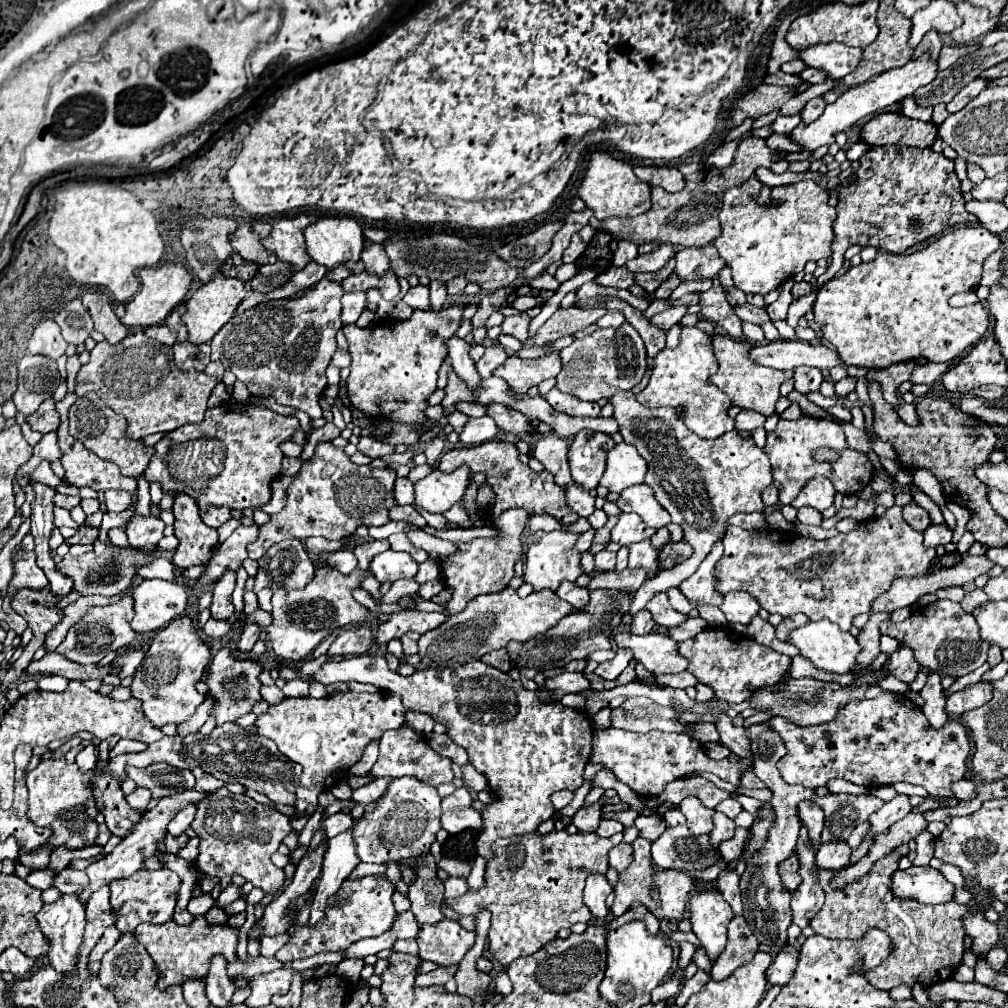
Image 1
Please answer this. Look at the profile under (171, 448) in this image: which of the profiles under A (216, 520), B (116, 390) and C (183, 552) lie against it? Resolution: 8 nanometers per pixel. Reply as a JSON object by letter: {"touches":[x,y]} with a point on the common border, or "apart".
{"A":{"touches":[217,506]},"B":{"touches":[188,423]},"C":{"touches":[193,498]}}

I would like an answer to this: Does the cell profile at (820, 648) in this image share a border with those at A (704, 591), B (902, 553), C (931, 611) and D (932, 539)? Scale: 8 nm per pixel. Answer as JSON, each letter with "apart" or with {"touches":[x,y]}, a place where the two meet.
{"A":"apart","B":{"touches":[832,621]},"C":"apart","D":"apart"}

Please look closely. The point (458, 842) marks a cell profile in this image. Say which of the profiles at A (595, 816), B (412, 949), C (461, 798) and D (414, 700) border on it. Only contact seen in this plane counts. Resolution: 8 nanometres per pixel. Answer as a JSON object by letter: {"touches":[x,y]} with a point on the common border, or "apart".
{"A":"apart","B":"apart","C":"apart","D":{"touches":[475,844]}}

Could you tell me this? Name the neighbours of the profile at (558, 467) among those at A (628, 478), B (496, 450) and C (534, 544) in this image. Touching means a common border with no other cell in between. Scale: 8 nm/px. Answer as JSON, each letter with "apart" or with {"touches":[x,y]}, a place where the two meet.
{"A":"apart","B":{"touches":[554,480]},"C":"apart"}

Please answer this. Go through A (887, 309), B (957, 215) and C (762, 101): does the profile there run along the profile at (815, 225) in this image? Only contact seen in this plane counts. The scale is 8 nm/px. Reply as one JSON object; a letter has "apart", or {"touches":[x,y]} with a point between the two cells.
{"A":"apart","B":{"touches":[832,232]},"C":"apart"}

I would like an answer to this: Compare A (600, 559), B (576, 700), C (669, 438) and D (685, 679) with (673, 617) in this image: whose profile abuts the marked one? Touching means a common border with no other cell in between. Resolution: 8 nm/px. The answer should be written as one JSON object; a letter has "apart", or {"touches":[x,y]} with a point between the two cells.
{"A":"apart","B":"apart","C":{"touches":[653,596]},"D":"apart"}

